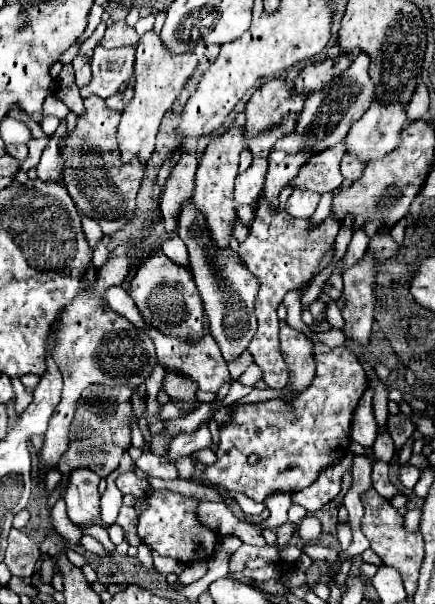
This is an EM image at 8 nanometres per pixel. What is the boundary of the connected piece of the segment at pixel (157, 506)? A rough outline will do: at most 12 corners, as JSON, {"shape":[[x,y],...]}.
{"shape":[[153,491],[139,537],[181,563],[209,559],[217,533],[197,499]]}

